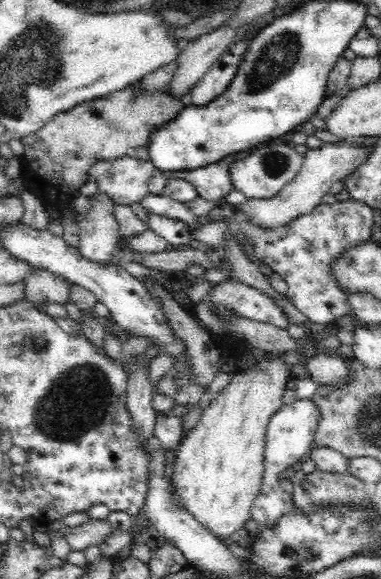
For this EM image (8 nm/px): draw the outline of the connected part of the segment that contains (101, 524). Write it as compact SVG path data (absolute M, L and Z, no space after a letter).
M91 518L89 521L72 528L65 524L61 525L60 532L65 537L65 541L69 543L71 551L85 551L91 545L100 544L113 529L107 519Z

